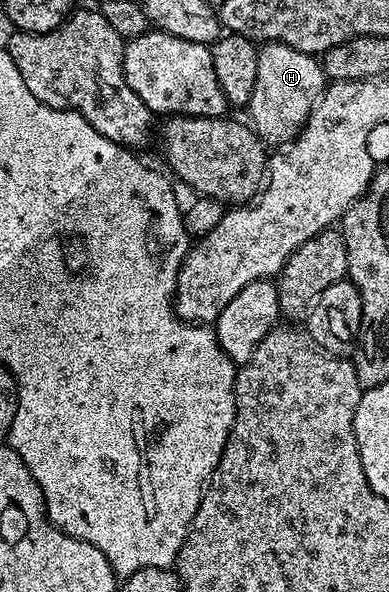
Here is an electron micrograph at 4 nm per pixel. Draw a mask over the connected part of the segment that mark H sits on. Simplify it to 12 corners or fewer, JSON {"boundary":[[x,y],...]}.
{"boundary":[[263,43],[248,105],[258,139],[285,146],[328,81],[317,55]]}

